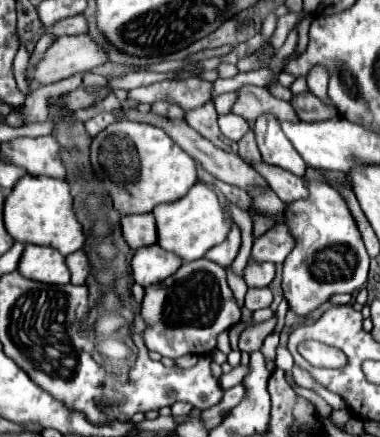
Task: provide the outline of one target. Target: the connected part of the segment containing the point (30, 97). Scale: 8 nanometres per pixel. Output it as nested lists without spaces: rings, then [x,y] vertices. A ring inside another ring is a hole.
[[[75,75],[75,77],[69,77],[69,79],[63,79],[63,81],[57,81],[53,85],[47,85],[47,87],[37,87],[37,89],[31,89],[27,87],[25,79],[17,79],[17,87],[23,89],[23,95],[27,97],[25,99],[25,107],[27,107],[27,113],[25,113],[25,119],[31,119],[31,121],[45,121],[47,119],[47,105],[49,105],[49,99],[57,97],[57,95],[63,95],[67,91],[73,91],[81,85],[81,75]]]

